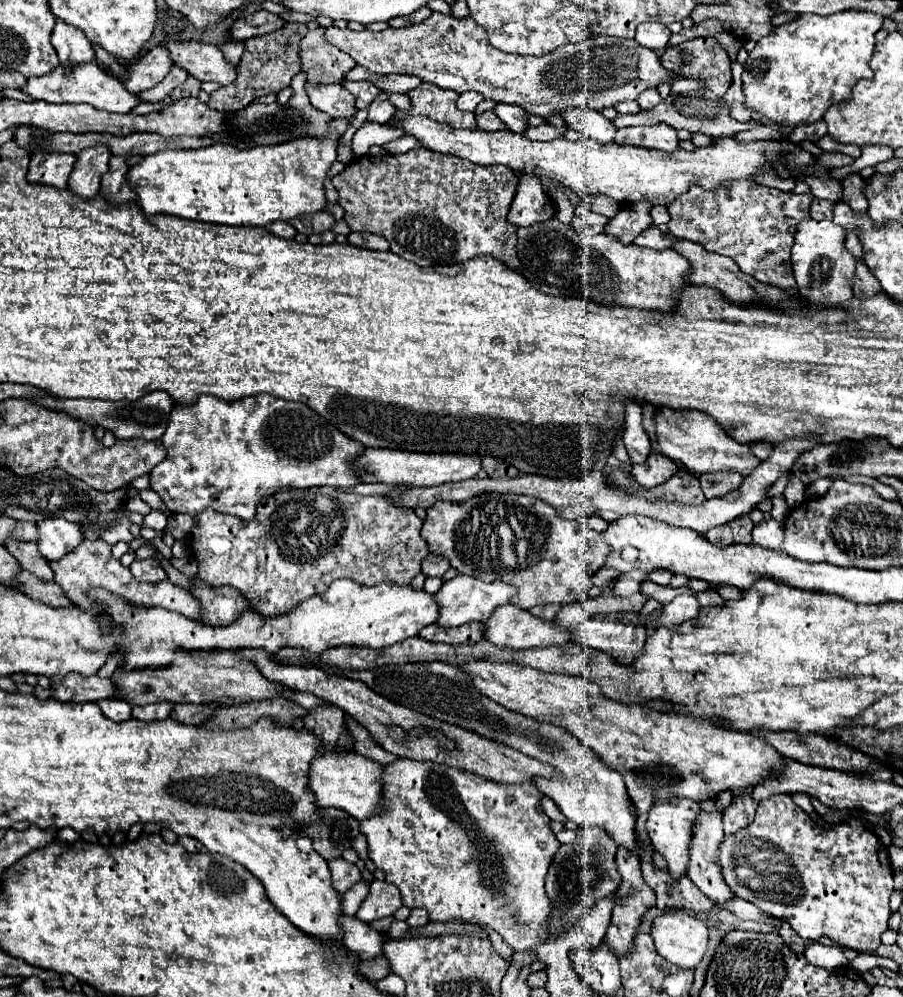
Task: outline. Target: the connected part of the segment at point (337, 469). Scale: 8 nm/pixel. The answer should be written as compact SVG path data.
M200 395L192 407L174 407L170 423L160 439L168 447L168 459L150 471L150 487L160 495L172 513L198 515L204 509L234 515L252 521L256 505L262 497L274 495L282 489L304 487L352 487L358 477L352 471L352 461L364 451L360 443L348 439L326 419L312 413L312 409L298 401L286 401L272 395L252 395L236 401L224 401L214 395Z

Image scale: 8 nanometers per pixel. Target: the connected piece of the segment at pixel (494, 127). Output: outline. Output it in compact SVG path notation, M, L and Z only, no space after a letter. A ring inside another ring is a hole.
M494 111L476 113L476 123L484 131L500 131L500 129L504 129L504 123L498 119L498 115Z

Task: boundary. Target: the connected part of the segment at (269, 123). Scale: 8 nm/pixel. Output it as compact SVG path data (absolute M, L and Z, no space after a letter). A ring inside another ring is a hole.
M300 71L294 79L292 79L292 103L288 103L288 107L278 107L276 103L272 105L248 105L244 111L232 113L228 119L228 137L212 137L214 141L228 141L234 143L238 147L254 147L254 145L276 145L276 143L284 143L290 141L292 137L322 137L328 133L328 121L330 117L324 115L322 111L316 111L310 103L308 103L308 95L304 91L304 83L306 83L306 71Z

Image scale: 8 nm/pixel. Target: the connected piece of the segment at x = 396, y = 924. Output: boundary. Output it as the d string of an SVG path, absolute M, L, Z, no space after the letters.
M394 919L388 935L390 935L392 939L404 939L404 937L408 937L408 931L410 931L410 927L408 927L406 921L396 921L396 919Z

